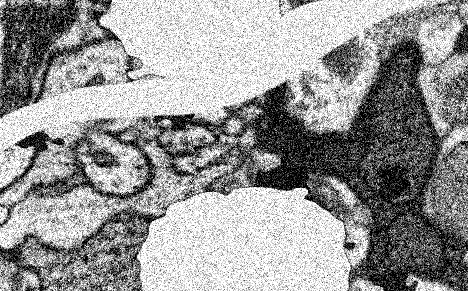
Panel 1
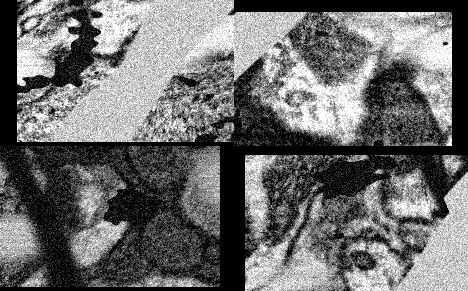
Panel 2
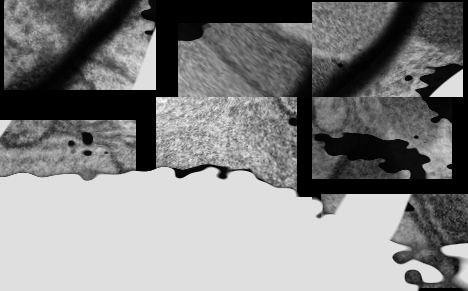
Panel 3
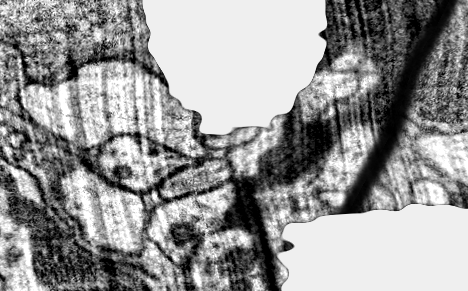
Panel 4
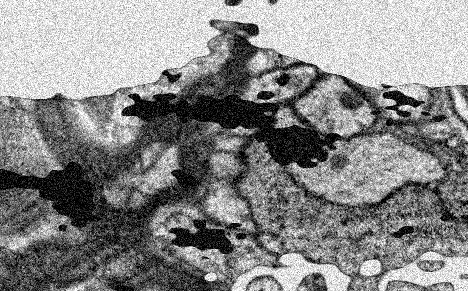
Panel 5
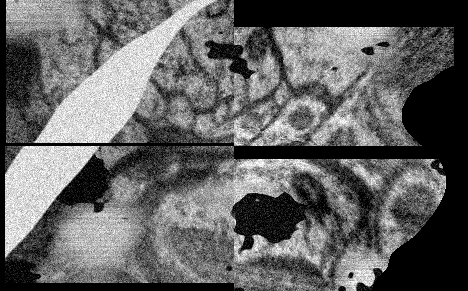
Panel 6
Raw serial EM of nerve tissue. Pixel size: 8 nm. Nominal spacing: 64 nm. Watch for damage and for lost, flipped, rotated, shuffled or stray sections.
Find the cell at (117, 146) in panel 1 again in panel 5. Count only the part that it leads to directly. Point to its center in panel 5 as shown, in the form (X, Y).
(336, 107)

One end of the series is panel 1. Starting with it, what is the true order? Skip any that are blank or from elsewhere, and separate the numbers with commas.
1, 2, 3, 4, 5, 6

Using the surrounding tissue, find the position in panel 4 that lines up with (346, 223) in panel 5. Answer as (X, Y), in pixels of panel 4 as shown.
(119, 34)

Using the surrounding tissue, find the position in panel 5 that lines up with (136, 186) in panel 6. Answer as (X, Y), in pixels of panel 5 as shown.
(132, 186)

